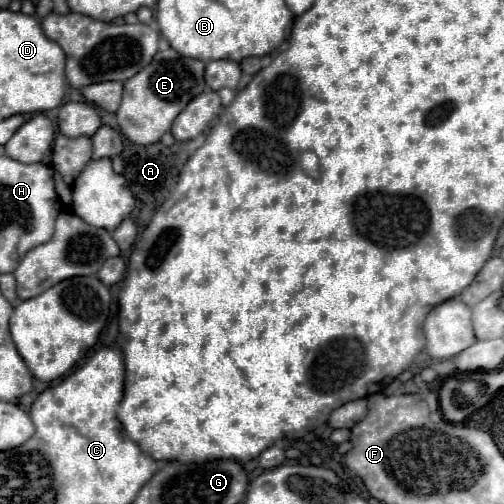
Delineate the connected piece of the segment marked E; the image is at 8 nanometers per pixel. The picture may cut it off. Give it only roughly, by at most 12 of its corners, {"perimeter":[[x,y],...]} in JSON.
{"perimeter":[[174,48],[124,82],[134,144],[158,142],[204,90],[204,62]]}

